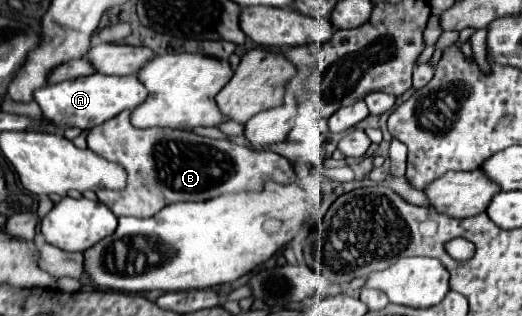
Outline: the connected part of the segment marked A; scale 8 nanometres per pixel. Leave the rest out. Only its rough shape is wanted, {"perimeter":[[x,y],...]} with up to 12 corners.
{"perimeter":[[91,74],[33,98],[61,128],[89,130],[147,98],[135,76]]}

